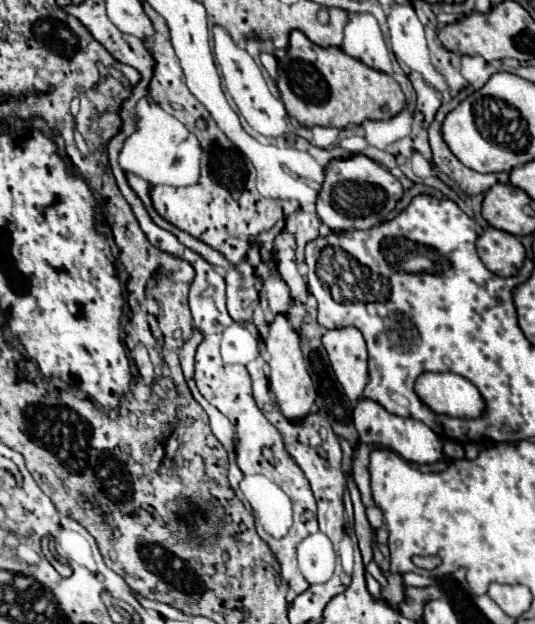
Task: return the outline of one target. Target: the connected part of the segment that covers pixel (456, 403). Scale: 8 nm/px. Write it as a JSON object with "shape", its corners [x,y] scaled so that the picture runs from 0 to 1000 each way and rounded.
{"shape":[[[791,596],[779,606],[776,628],[783,641],[817,663],[850,670],[892,670],[907,657],[895,625],[847,596]]]}

